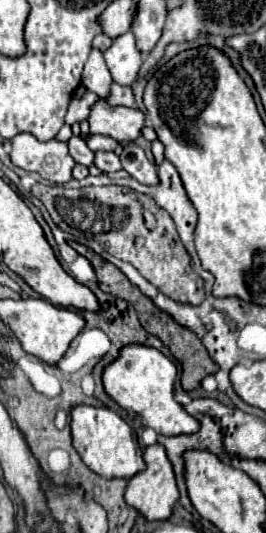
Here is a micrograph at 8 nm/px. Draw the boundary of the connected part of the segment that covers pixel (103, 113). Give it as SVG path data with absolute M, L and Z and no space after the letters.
M96 102L88 118L90 134L112 136L120 144L134 142L144 128L144 114L138 108L108 106L106 102Z

